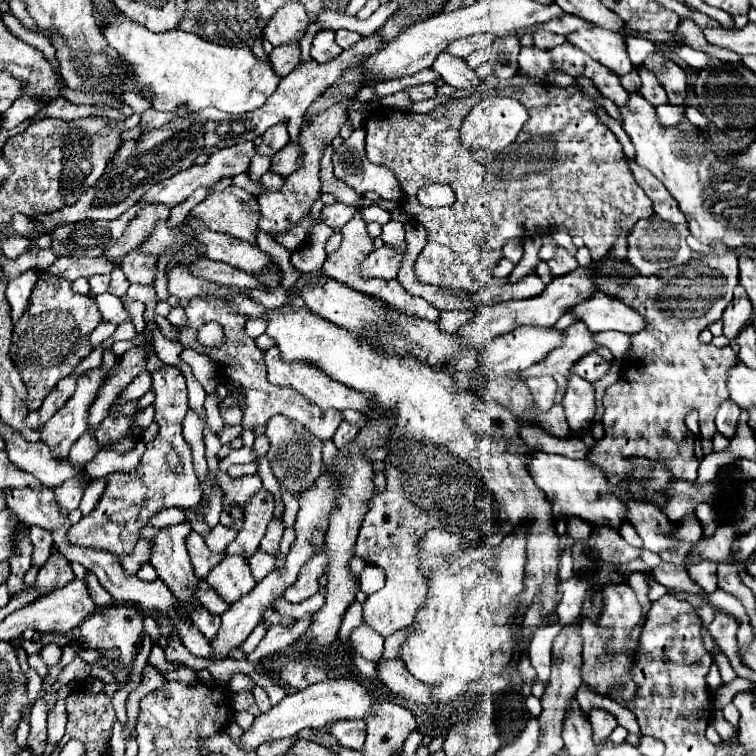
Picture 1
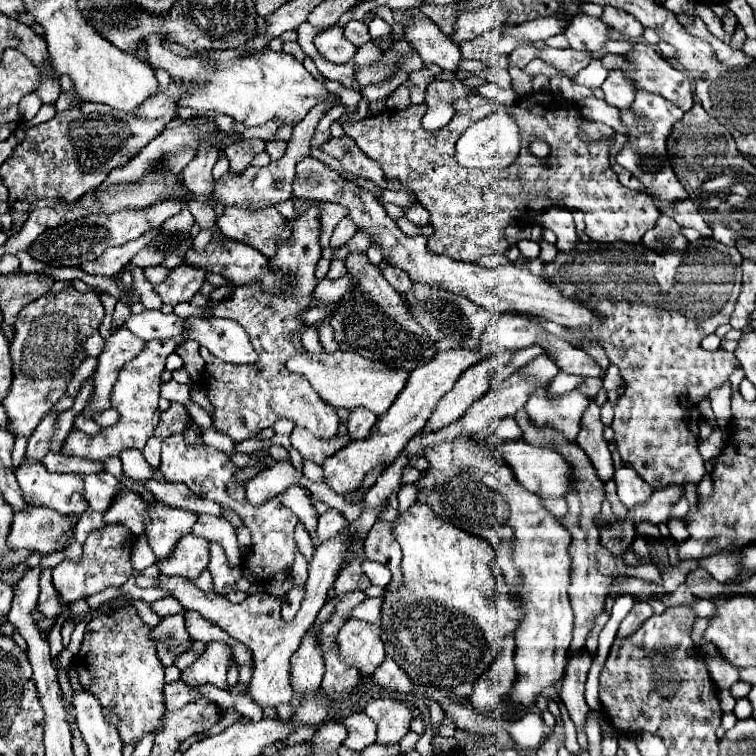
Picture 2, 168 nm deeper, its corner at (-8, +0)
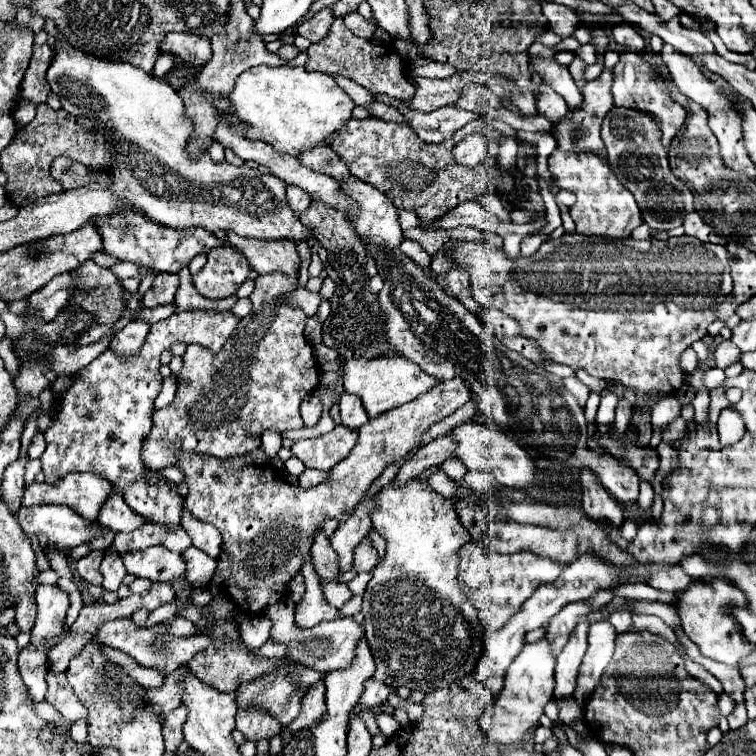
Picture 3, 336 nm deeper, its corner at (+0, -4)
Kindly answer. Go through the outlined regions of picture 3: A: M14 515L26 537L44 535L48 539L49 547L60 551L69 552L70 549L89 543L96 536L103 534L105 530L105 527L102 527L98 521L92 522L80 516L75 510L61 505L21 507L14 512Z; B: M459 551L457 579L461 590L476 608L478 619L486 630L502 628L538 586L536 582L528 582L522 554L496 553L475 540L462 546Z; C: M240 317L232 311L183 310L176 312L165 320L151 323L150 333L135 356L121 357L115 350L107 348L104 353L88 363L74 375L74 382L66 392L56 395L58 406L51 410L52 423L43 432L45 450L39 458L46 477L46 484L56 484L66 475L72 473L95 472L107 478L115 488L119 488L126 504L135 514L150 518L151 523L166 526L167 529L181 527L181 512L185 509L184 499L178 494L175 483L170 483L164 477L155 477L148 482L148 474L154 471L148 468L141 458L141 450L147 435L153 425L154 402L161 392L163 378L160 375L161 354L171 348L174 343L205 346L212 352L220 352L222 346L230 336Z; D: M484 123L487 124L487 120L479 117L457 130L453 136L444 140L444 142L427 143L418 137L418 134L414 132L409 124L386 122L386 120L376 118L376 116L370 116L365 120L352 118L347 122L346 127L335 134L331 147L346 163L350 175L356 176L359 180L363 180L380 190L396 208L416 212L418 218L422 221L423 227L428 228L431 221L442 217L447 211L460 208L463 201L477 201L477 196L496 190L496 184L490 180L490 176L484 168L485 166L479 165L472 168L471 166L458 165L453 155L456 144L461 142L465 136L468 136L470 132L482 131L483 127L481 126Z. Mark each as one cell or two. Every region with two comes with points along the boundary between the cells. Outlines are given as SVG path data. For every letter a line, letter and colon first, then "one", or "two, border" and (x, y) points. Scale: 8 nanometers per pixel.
A: one
B: one
C: one
D: one

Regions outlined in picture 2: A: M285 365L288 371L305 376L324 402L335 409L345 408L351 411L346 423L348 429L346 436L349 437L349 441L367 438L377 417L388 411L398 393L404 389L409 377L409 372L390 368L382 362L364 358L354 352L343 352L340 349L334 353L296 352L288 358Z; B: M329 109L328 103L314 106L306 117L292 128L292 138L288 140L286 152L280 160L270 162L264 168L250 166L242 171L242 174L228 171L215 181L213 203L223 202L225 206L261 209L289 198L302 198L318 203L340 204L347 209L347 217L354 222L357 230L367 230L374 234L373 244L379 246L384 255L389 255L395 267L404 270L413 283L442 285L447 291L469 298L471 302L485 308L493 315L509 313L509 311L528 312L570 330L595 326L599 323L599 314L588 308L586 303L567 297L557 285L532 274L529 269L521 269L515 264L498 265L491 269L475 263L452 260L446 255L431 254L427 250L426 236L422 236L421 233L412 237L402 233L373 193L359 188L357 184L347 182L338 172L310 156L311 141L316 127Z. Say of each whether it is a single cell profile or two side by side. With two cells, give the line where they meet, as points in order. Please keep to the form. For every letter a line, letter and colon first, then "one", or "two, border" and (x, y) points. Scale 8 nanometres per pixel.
A: two, border (350, 410), (354, 407), (366, 407), (377, 416)
B: two, border (309, 155), (307, 154), (295, 166), (295, 174), (292, 180), (292, 195), (294, 197)

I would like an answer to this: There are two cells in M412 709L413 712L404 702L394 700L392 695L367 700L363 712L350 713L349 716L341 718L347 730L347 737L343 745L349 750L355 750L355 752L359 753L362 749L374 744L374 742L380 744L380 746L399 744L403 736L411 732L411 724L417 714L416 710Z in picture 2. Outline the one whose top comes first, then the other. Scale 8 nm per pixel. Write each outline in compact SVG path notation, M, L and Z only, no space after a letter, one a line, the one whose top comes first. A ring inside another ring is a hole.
M392 695L367 700L364 712L377 727L376 744L390 746L399 744L403 736L411 732L416 710L410 710L404 702L394 700Z
M364 711L350 713L349 716L341 718L341 721L347 730L347 737L343 745L349 750L359 753L376 742L376 724Z

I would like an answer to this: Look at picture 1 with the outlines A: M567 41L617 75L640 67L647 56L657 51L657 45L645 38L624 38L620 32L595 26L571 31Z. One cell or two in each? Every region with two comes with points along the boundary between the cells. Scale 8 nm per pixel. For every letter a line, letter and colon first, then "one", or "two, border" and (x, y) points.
A: two, border (625, 38), (628, 59), (633, 66)

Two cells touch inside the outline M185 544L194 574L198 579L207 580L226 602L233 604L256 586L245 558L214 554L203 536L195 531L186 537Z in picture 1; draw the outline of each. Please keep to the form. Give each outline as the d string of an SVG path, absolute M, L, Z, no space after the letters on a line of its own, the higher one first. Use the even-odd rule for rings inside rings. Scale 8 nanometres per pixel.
M190 532L189 536L186 537L185 544L194 574L197 575L198 579L206 579L206 575L225 558L225 555L214 554L210 547L206 546L203 536L200 536L198 532Z
M225 555L222 562L206 575L205 580L230 604L249 594L257 584L245 558L231 555Z

